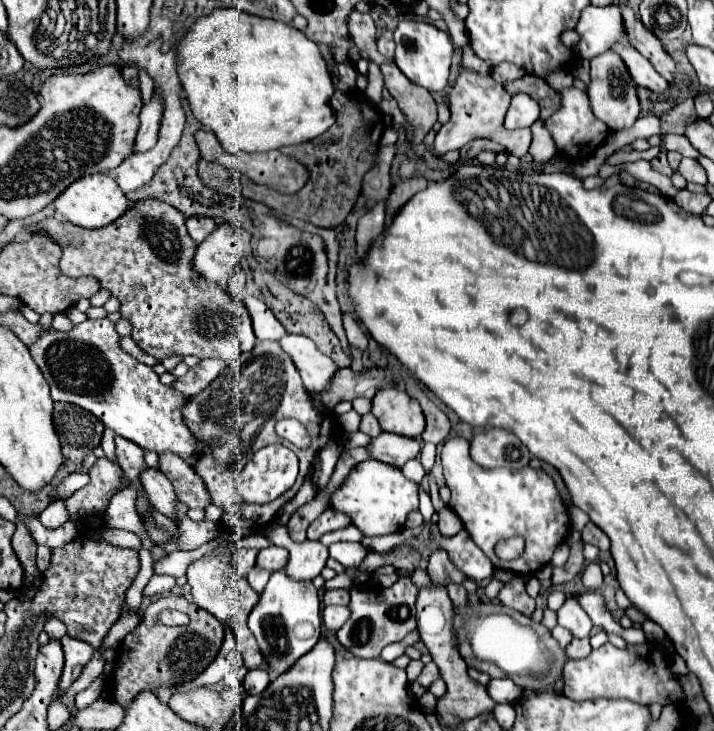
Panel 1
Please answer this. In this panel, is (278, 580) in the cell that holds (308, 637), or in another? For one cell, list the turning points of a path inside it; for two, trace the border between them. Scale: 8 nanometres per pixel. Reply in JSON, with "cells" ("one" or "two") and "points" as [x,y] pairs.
{"cells":"one","points":[[293,631]]}

